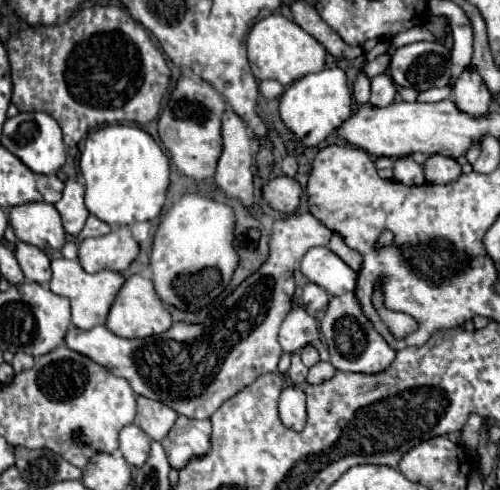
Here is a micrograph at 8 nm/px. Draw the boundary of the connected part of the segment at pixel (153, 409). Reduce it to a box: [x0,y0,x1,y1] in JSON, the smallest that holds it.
[135,397,177,441]

